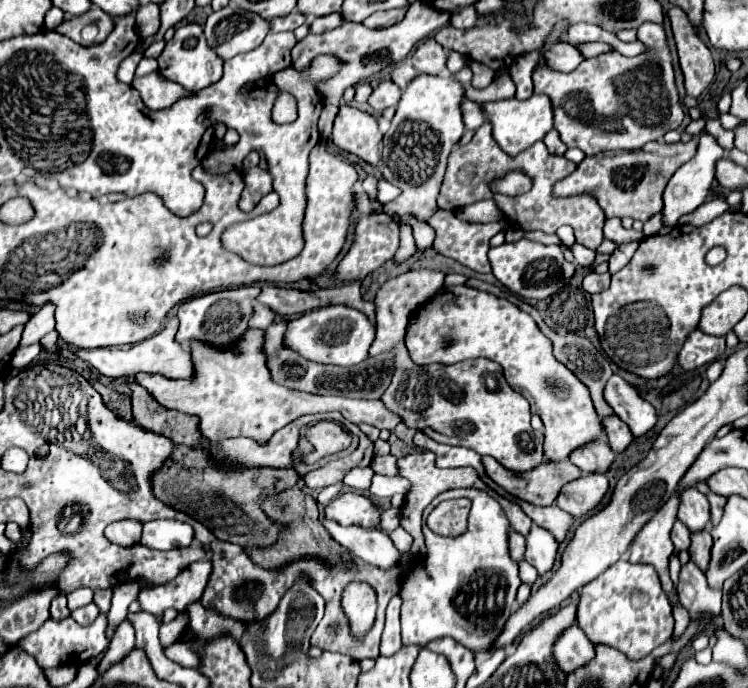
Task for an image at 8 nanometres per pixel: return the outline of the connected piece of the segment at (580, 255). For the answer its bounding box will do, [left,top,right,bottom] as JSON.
[572,244,596,268]

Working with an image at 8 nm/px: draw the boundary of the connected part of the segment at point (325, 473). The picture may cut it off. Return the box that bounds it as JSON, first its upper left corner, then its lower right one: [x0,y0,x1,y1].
[304,446,360,490]

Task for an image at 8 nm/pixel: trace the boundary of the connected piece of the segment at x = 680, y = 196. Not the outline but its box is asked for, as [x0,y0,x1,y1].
[664,134,722,226]

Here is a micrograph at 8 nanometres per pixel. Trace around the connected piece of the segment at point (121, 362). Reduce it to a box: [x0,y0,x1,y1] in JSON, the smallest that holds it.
[78,314,192,378]

